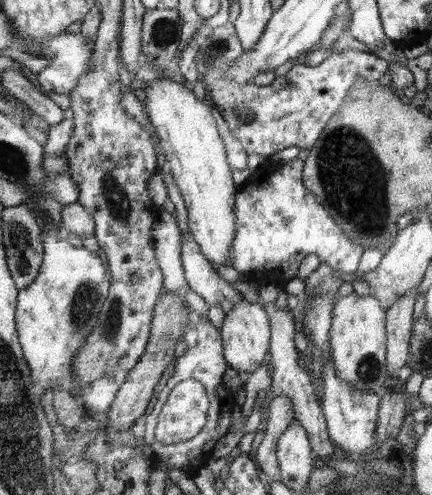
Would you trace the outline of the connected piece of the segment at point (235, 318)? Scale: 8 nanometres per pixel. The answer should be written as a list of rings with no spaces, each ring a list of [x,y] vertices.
[[[246,299],[242,300],[242,303],[236,303],[234,309],[225,314],[221,328],[225,360],[243,378],[254,373],[258,367],[264,364],[266,354],[268,354],[268,344],[271,344],[270,324],[265,308],[260,304],[248,302]]]

